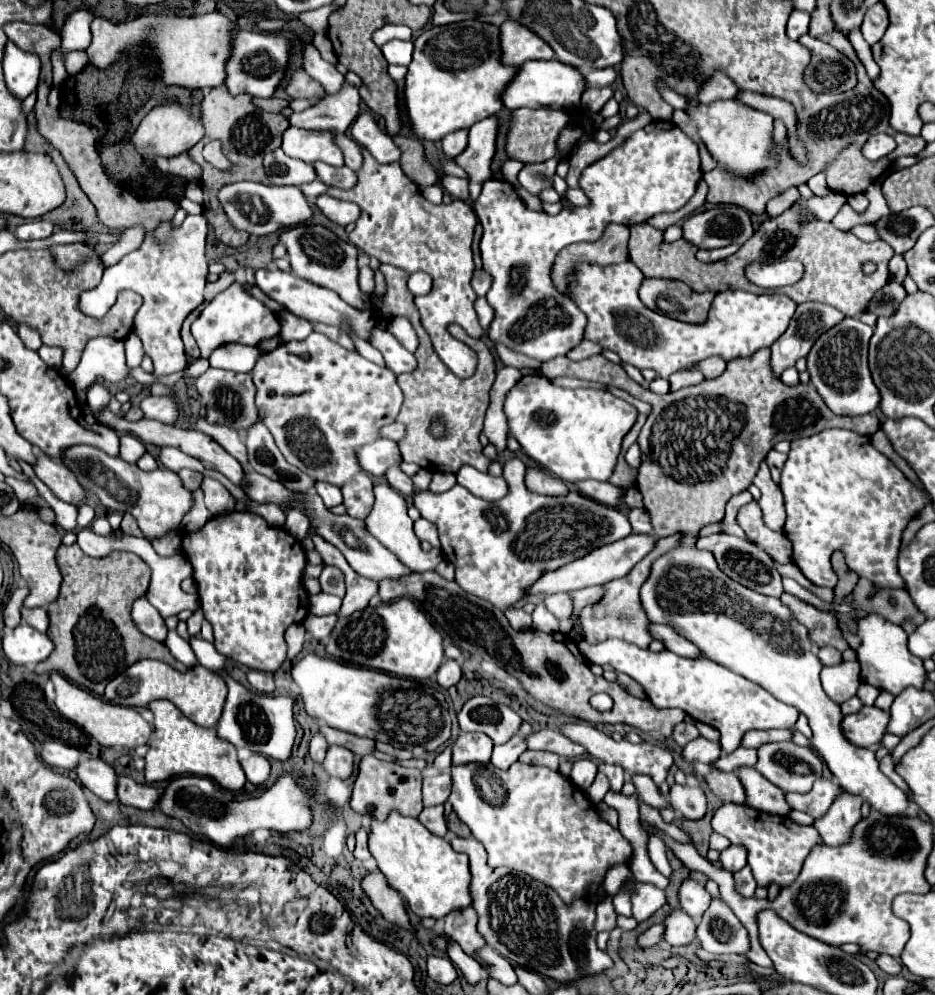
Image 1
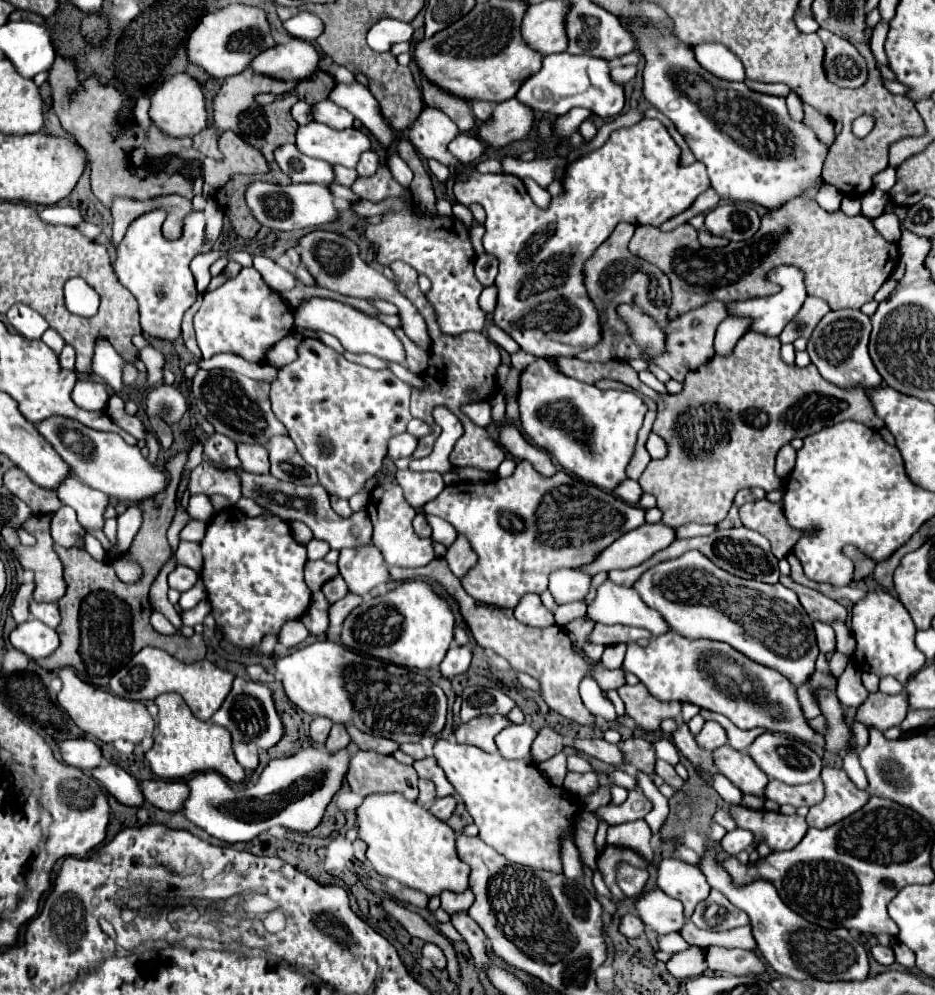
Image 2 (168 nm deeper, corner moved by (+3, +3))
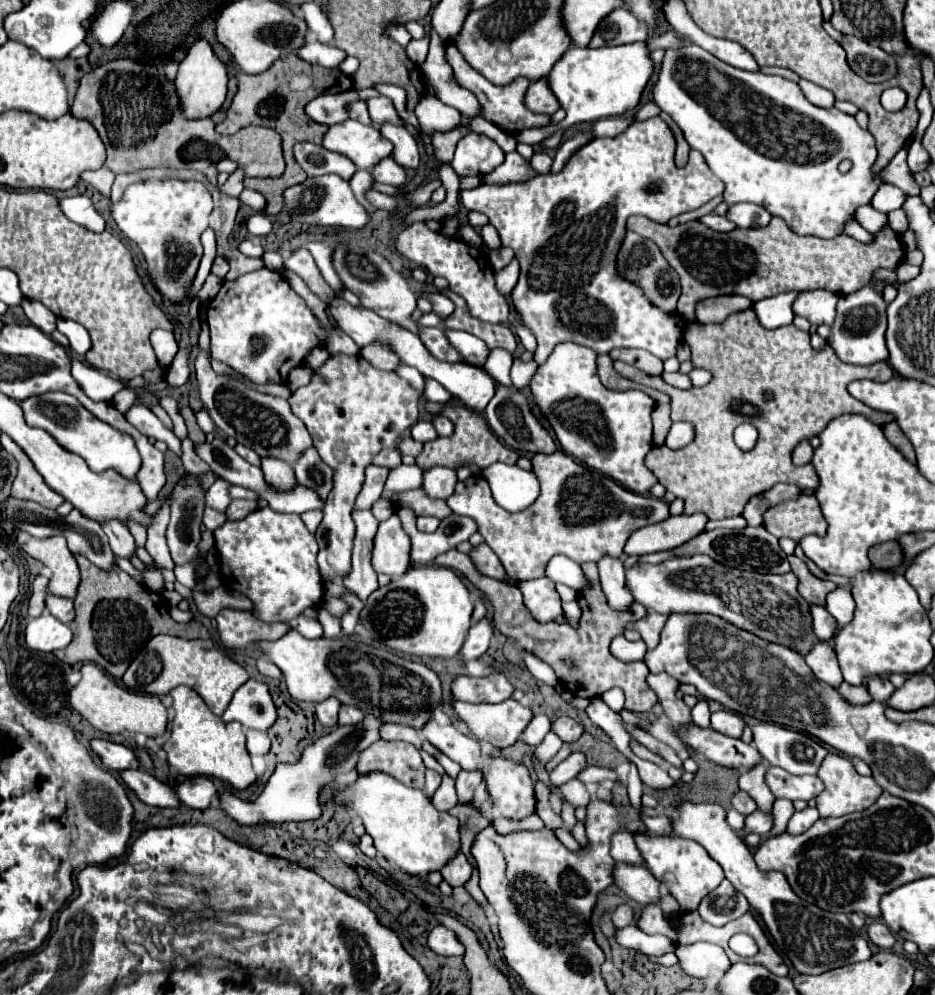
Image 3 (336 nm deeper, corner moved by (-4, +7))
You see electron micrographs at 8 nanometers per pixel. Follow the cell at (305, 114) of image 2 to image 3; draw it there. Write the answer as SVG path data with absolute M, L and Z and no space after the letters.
M354 90L340 92L340 94L322 94L306 104L306 114L322 126L332 126L348 118L346 104L358 100L358 94Z

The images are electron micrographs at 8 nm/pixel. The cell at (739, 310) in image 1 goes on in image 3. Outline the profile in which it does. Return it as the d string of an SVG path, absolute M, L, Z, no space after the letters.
M802 290L792 302L792 312L794 316L806 318L812 326L830 324L838 298L838 294L832 294L828 290Z

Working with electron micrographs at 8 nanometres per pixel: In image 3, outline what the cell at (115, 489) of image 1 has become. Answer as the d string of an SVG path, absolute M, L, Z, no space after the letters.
M52 392L42 394L40 398L28 398L28 402L22 404L24 418L30 426L46 430L60 446L64 446L70 452L76 452L86 460L86 464L94 470L116 470L124 478L134 478L142 466L140 454L136 450L134 438L100 422L96 416L92 416L76 398L64 392Z

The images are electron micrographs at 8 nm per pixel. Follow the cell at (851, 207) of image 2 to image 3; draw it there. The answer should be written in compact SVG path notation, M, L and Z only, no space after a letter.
M864 204L856 210L856 220L860 222L862 228L866 230L880 230L880 226L884 226L888 220L886 220L886 214L880 214L876 212L870 204Z

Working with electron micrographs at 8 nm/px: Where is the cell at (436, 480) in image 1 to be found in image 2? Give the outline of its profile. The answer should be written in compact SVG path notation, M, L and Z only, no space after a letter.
M399 470L397 472L397 484L403 488L405 498L411 506L421 510L429 500L437 498L441 490L445 488L441 474L437 472L411 472L411 470Z

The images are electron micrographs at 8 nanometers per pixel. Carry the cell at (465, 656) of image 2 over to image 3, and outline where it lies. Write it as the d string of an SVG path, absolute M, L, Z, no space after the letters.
M480 620L478 624L474 624L466 636L466 642L462 644L460 648L460 656L462 656L462 662L470 662L470 660L476 660L480 658L486 650L488 650L488 644L490 644L490 638L494 634L494 628L490 624L490 620Z

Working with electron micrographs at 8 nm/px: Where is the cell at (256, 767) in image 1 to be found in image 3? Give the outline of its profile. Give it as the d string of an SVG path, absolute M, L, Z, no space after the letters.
M248 730L246 732L246 748L248 748L250 756L256 756L256 754L264 756L270 750L270 740L268 740L268 736L264 732Z

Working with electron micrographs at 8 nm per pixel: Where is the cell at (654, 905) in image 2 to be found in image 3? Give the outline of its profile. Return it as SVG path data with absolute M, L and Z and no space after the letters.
M614 866L614 882L622 888L638 906L660 904L660 882L646 866Z

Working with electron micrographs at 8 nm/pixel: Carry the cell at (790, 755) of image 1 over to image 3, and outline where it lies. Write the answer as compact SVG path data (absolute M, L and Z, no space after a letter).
M758 722L752 730L754 730L754 746L762 754L764 762L768 766L784 768L786 772L796 774L796 776L816 774L822 760L824 760L824 756L828 754L828 750L818 740L814 740L812 736L808 736L804 732L788 730L788 728L782 728L778 724L772 724L772 722Z

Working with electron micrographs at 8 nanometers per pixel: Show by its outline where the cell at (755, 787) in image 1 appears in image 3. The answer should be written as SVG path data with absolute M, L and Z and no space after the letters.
M688 726L678 730L678 736L682 738L684 744L702 752L710 762L726 768L752 770L762 762L760 752L754 746L744 744L738 738L718 734L712 728L702 730L698 726Z

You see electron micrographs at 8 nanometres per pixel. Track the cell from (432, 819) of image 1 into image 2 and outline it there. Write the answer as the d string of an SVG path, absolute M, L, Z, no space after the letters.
M453 794L453 796L445 796L445 798L437 798L429 812L431 812L433 816L441 818L441 820L447 820L447 818L453 814L455 806L457 806L457 794Z

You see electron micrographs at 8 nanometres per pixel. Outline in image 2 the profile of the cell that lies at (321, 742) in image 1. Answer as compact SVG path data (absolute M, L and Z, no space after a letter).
M315 716L313 722L311 722L311 738L319 744L323 744L327 740L327 734L331 730L333 722L329 718L323 718L323 716Z

